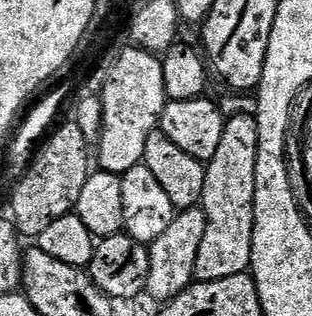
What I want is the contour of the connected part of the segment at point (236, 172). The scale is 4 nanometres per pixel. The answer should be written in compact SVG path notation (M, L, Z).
M231 114L224 125L224 137L220 137L216 157L212 157L212 161L206 164L204 197L200 204L206 215L206 232L196 253L194 278L197 282L220 281L224 277L236 277L249 272L254 232L257 156L257 118L253 114Z

